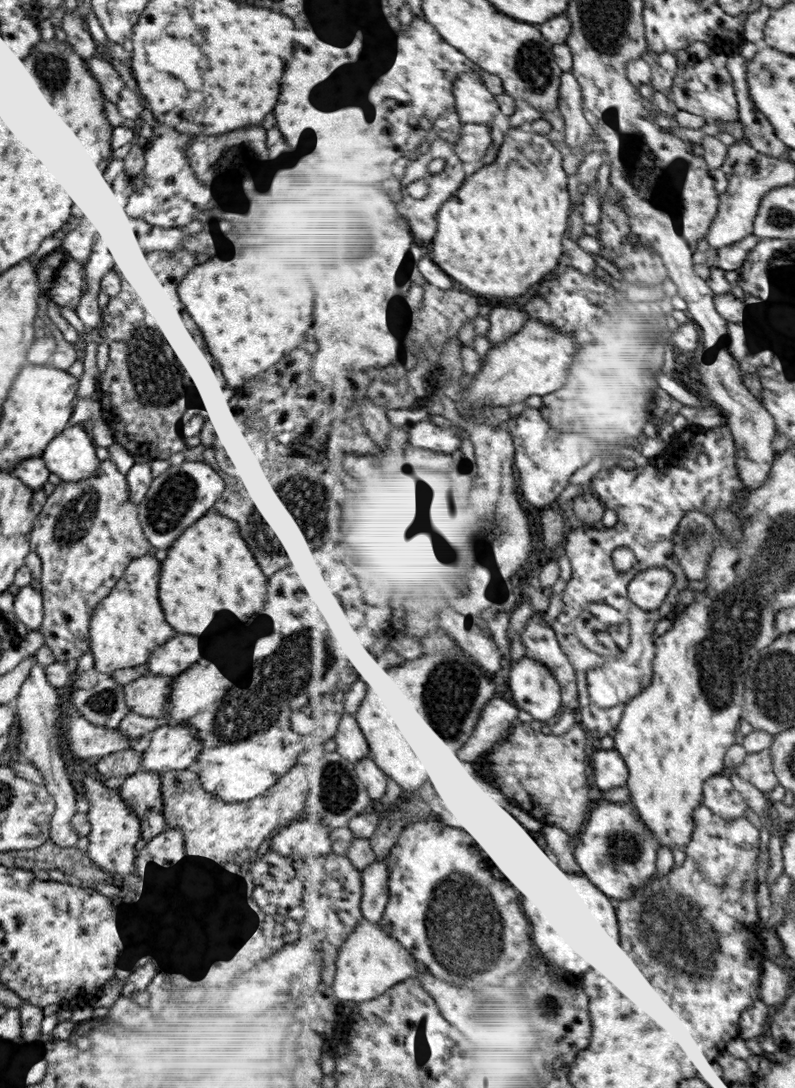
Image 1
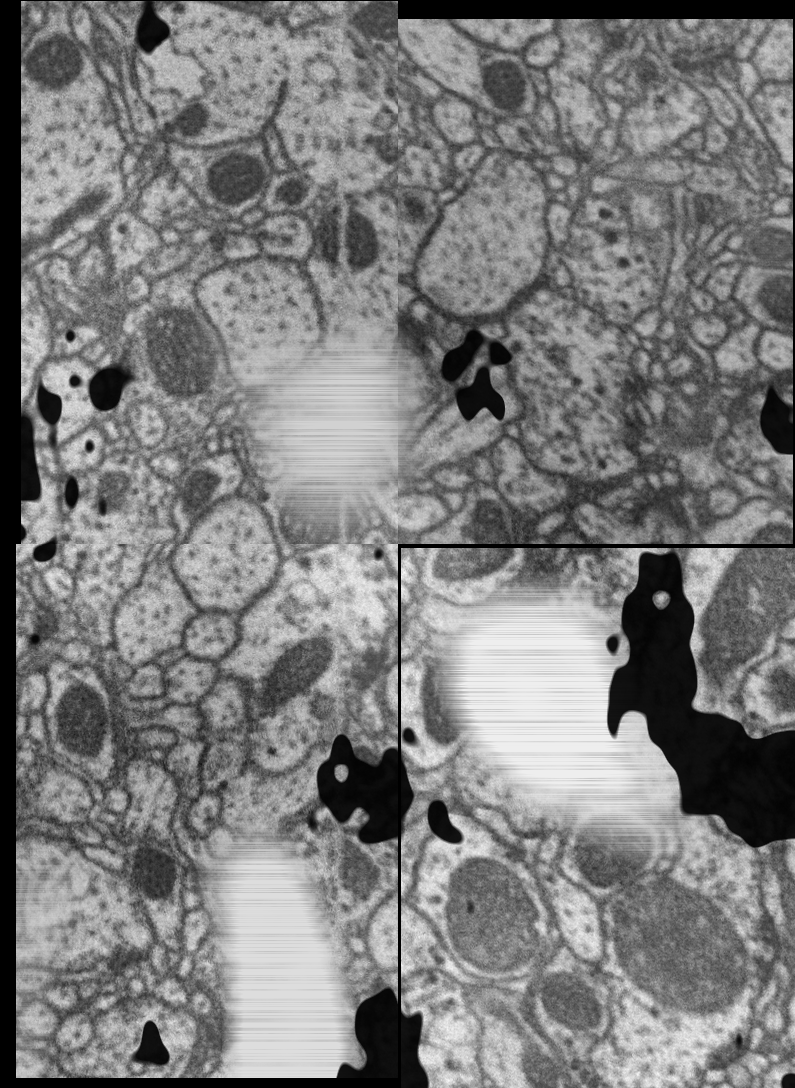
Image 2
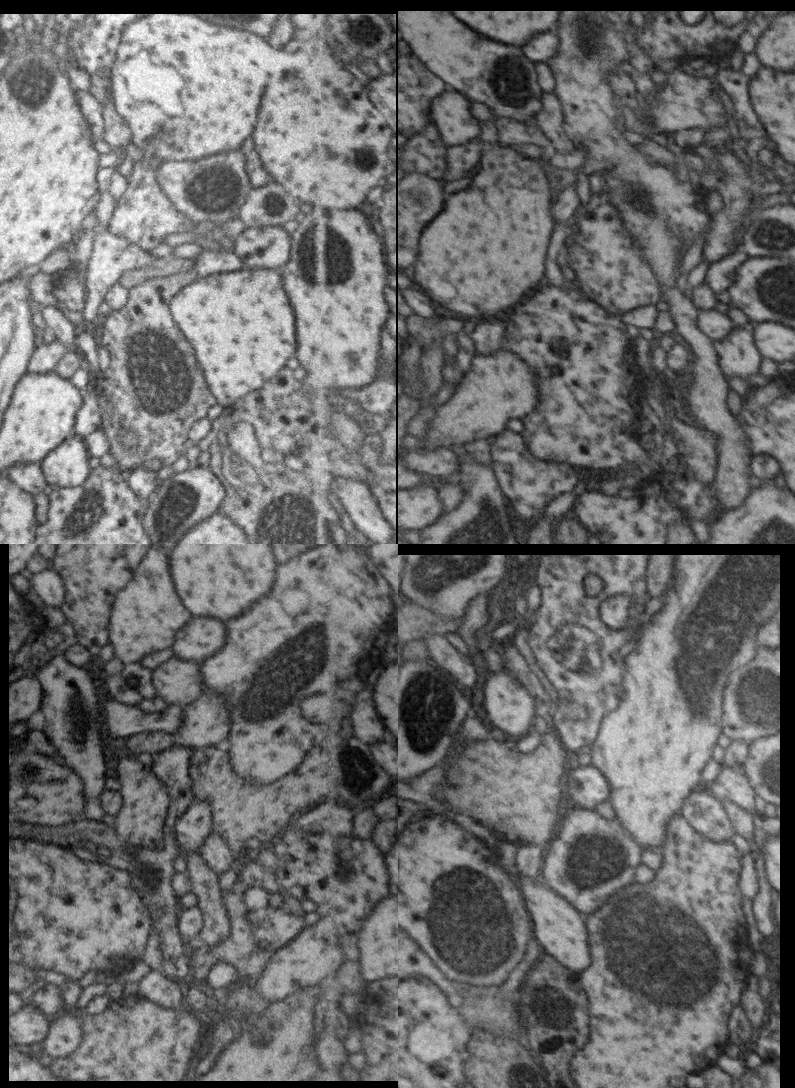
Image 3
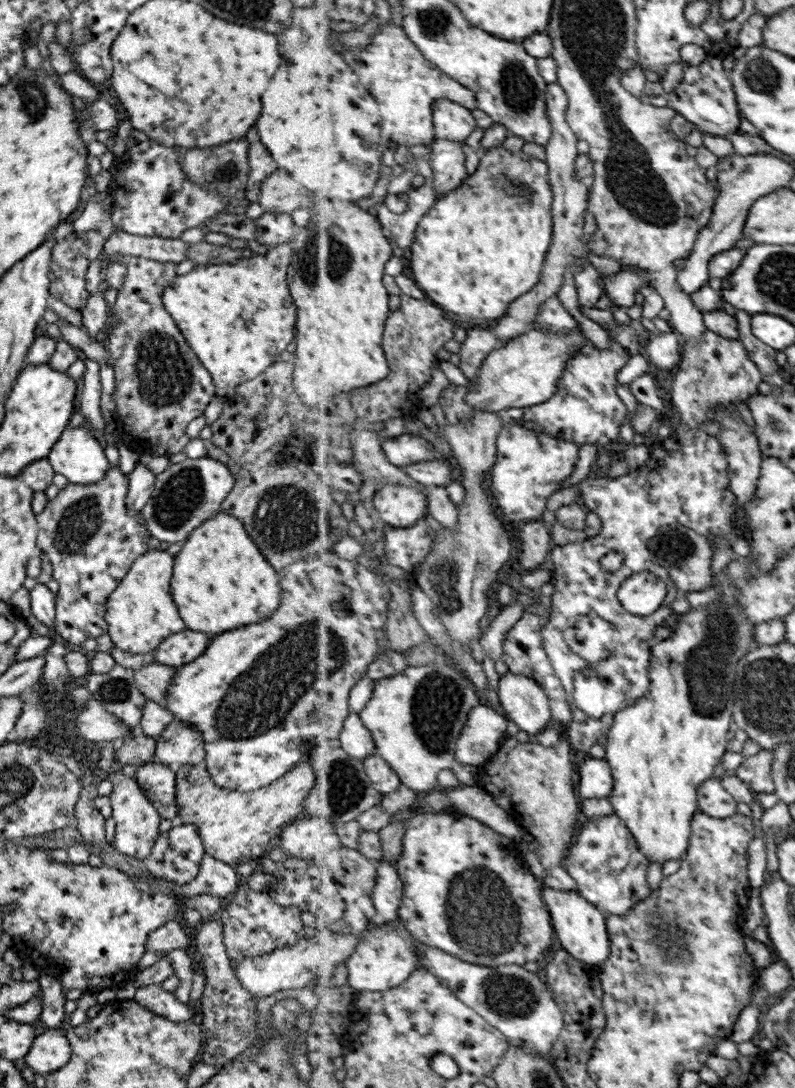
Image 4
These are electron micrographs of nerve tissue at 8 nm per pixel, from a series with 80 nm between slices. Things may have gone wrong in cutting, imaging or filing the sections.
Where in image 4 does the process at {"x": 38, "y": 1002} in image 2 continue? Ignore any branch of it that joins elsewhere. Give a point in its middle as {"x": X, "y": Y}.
{"x": 11, "y": 1041}

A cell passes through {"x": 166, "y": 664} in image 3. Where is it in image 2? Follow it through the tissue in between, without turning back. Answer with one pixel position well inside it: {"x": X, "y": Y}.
{"x": 186, "y": 681}

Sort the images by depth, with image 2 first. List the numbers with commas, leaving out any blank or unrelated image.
2, 3, 1, 4

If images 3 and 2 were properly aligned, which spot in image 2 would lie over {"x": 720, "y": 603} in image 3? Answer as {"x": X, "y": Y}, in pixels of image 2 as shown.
{"x": 738, "y": 597}

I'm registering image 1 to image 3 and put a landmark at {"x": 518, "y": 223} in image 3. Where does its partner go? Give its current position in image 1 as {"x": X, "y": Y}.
{"x": 537, "y": 200}

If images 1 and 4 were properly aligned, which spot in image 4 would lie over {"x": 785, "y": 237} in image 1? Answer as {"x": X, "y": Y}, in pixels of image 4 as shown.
{"x": 775, "y": 244}

